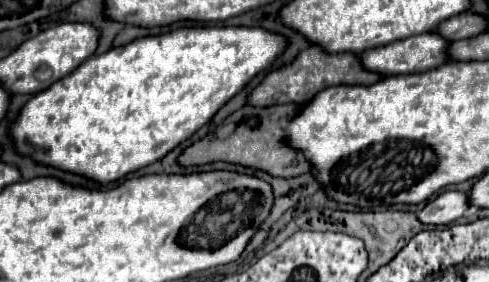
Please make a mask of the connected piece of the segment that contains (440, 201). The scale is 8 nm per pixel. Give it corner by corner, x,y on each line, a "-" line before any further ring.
442,192
418,212
418,220
422,224
446,226
458,220
466,208
468,208
468,196
464,192

